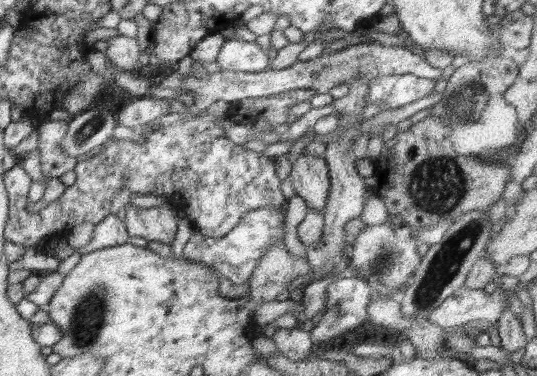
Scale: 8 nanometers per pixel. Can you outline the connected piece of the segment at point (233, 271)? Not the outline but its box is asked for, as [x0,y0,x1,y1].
[183,207,285,284]

